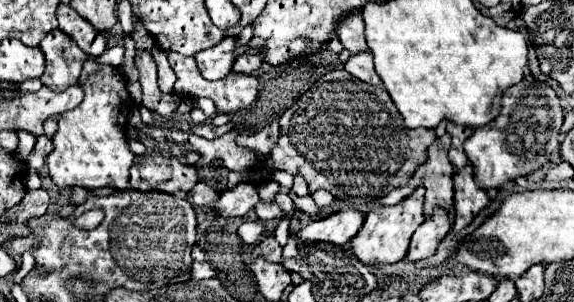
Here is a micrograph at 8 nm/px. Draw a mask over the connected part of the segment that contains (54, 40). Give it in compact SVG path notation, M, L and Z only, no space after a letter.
M53 29L41 43L39 43L47 67L41 75L41 83L51 87L53 91L63 91L63 87L75 85L79 79L79 71L83 59L87 55L77 47L77 43L59 29Z

